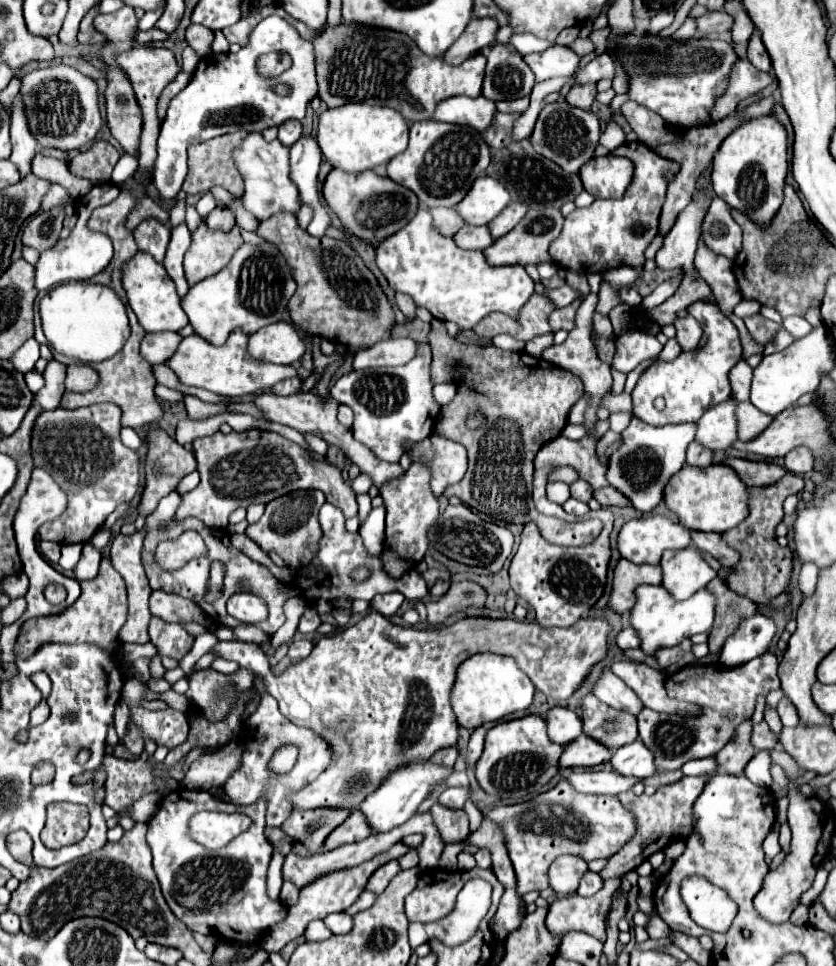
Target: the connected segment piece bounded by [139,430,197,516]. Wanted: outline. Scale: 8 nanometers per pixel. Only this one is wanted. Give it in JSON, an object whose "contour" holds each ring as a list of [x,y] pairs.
{"contour":[[[151,430],[147,446],[149,446],[149,454],[147,454],[147,462],[145,462],[147,484],[145,484],[143,500],[139,506],[139,514],[145,514],[145,516],[149,516],[157,508],[157,504],[163,496],[167,496],[169,492],[173,492],[177,488],[177,484],[183,476],[187,476],[189,472],[193,472],[197,468],[197,460],[193,456],[193,452],[185,450],[181,444],[177,444],[173,438],[169,438],[163,430]]]}

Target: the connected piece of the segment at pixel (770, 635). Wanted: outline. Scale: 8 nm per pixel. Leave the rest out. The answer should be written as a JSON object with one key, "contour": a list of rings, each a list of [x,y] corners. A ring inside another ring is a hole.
{"contour":[[[757,610],[755,616],[745,618],[737,630],[727,638],[719,662],[727,668],[741,666],[757,656],[763,656],[777,634],[777,622],[773,616]]]}

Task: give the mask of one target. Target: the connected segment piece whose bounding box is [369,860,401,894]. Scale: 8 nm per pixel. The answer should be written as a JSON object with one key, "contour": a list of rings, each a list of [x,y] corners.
{"contour":[[[393,860],[393,862],[389,862],[389,864],[383,864],[383,866],[369,878],[369,890],[375,892],[375,894],[381,894],[381,892],[387,888],[387,884],[389,884],[399,872],[401,872],[401,866],[399,866],[397,860]]]}

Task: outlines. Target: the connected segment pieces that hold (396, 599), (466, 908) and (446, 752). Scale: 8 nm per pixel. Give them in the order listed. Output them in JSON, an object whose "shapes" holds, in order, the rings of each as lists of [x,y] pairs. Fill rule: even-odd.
{"shapes":[[[[391,592],[391,594],[375,596],[375,598],[371,600],[371,606],[377,608],[385,618],[389,618],[389,616],[393,616],[393,614],[399,610],[399,606],[401,606],[403,600],[405,600],[403,594],[399,594],[399,592]]],[[[480,878],[470,879],[459,892],[456,906],[447,918],[443,918],[441,922],[433,922],[433,924],[421,924],[421,922],[411,922],[409,924],[411,948],[417,948],[417,946],[421,946],[421,944],[425,944],[433,938],[439,938],[445,944],[465,942],[469,936],[473,936],[473,932],[477,930],[477,924],[483,920],[489,906],[491,906],[491,886]]],[[[441,748],[431,756],[431,762],[443,764],[443,766],[453,766],[457,758],[457,748]]]]}

